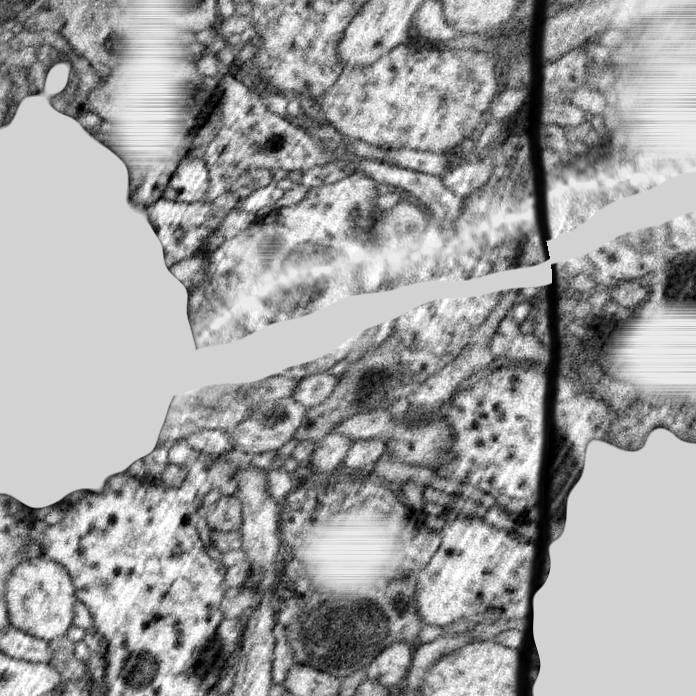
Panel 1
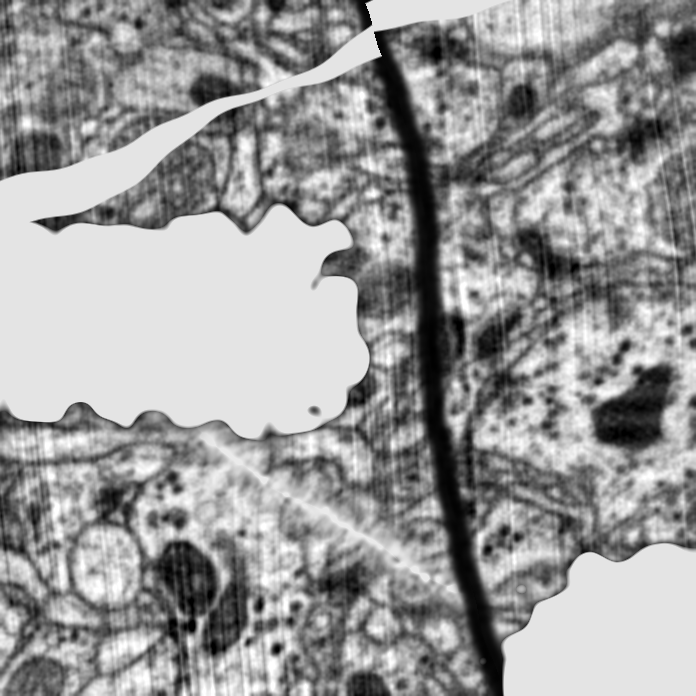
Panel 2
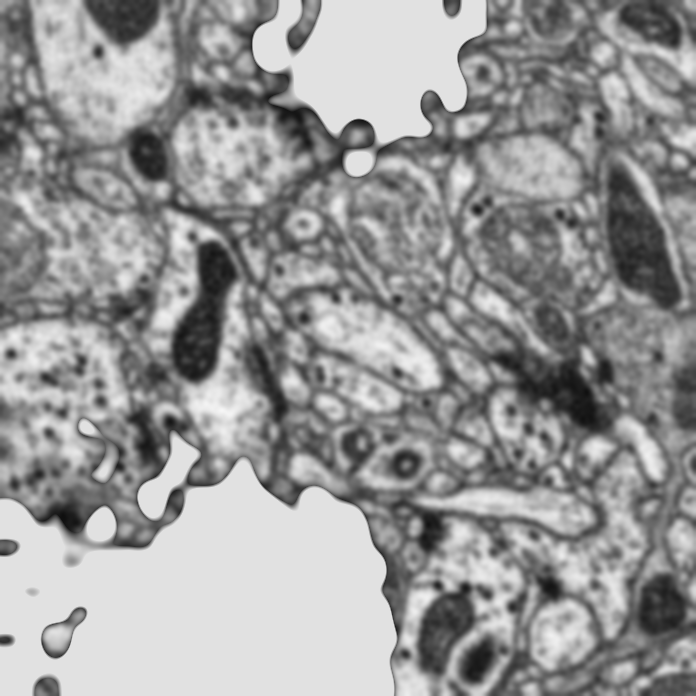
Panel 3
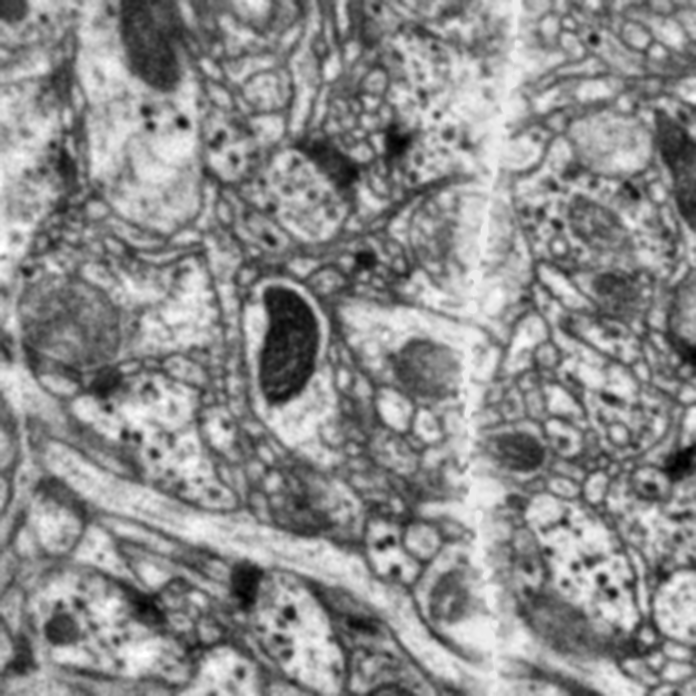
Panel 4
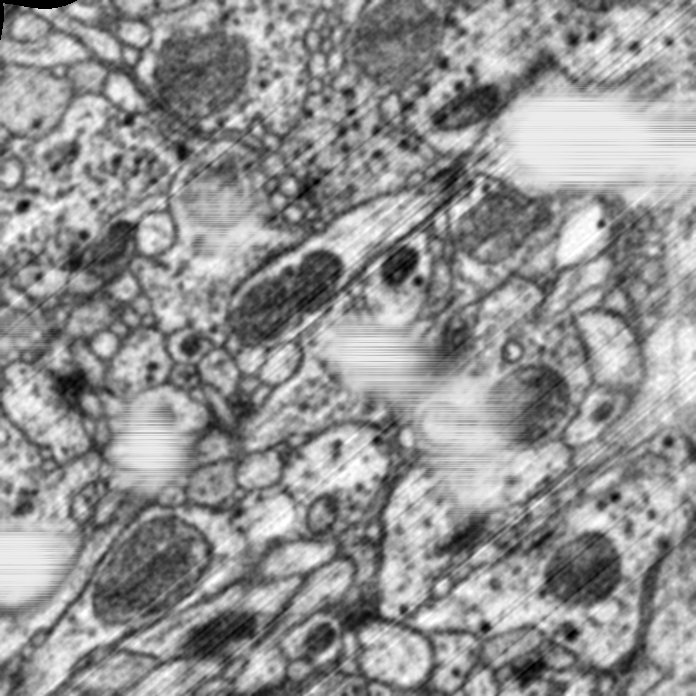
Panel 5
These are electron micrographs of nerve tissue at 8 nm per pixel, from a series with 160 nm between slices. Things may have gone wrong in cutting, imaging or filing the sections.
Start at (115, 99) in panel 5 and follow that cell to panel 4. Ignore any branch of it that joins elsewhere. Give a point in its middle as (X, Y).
(521, 155)

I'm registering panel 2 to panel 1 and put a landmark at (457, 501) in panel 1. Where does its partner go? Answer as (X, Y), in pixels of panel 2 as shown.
(499, 467)

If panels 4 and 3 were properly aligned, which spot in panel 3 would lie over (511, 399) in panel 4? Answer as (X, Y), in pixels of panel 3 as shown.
(425, 405)

